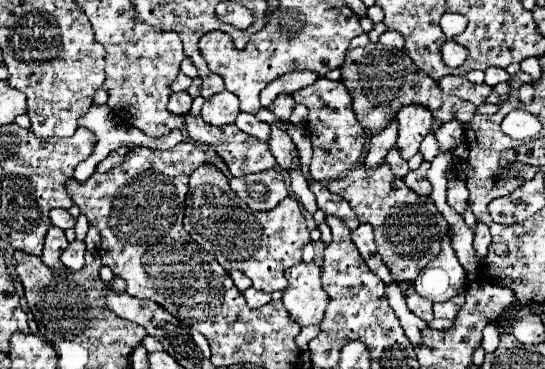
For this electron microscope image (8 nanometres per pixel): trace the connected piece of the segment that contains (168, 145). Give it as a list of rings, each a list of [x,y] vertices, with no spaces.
[[[107,104],[92,106],[92,108],[80,118],[78,126],[84,126],[84,128],[88,128],[90,132],[94,132],[96,144],[94,144],[94,152],[90,154],[90,158],[84,160],[84,162],[80,162],[80,166],[76,166],[76,170],[74,170],[74,178],[76,178],[76,180],[86,180],[86,178],[90,178],[90,176],[94,174],[98,162],[102,162],[102,160],[104,160],[112,150],[116,150],[118,146],[126,146],[126,148],[132,148],[132,146],[148,146],[148,148],[158,148],[158,150],[172,150],[178,142],[184,140],[184,136],[182,136],[180,130],[172,130],[172,132],[160,136],[160,138],[152,138],[152,136],[144,134],[142,130],[138,130],[138,128],[134,128],[134,126],[116,126],[116,124],[112,122],[112,118],[114,118],[114,114],[112,114],[112,110]]]

